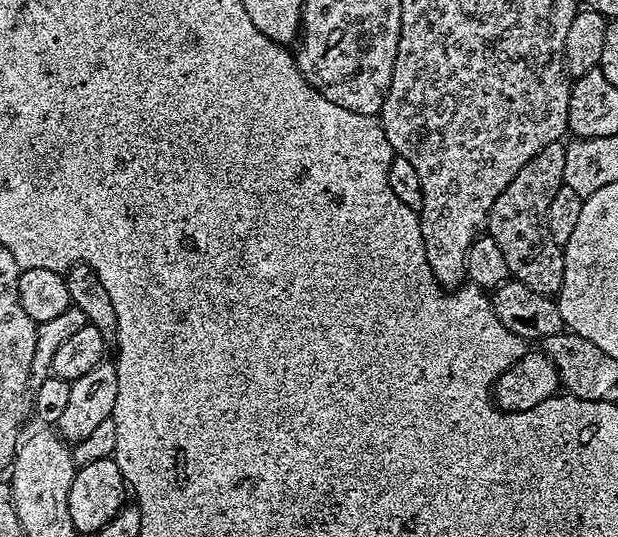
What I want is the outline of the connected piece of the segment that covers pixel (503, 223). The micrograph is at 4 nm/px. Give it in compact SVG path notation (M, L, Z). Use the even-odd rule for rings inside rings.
M557 142L538 150L538 154L518 170L514 182L498 194L486 225L487 235L498 242L498 250L502 250L502 258L506 258L509 277L530 286L530 290L538 290L538 294L551 297L555 297L562 286L564 249L554 242L554 234L550 234L548 211L550 202L554 202L554 194L564 187L565 170L563 143Z

